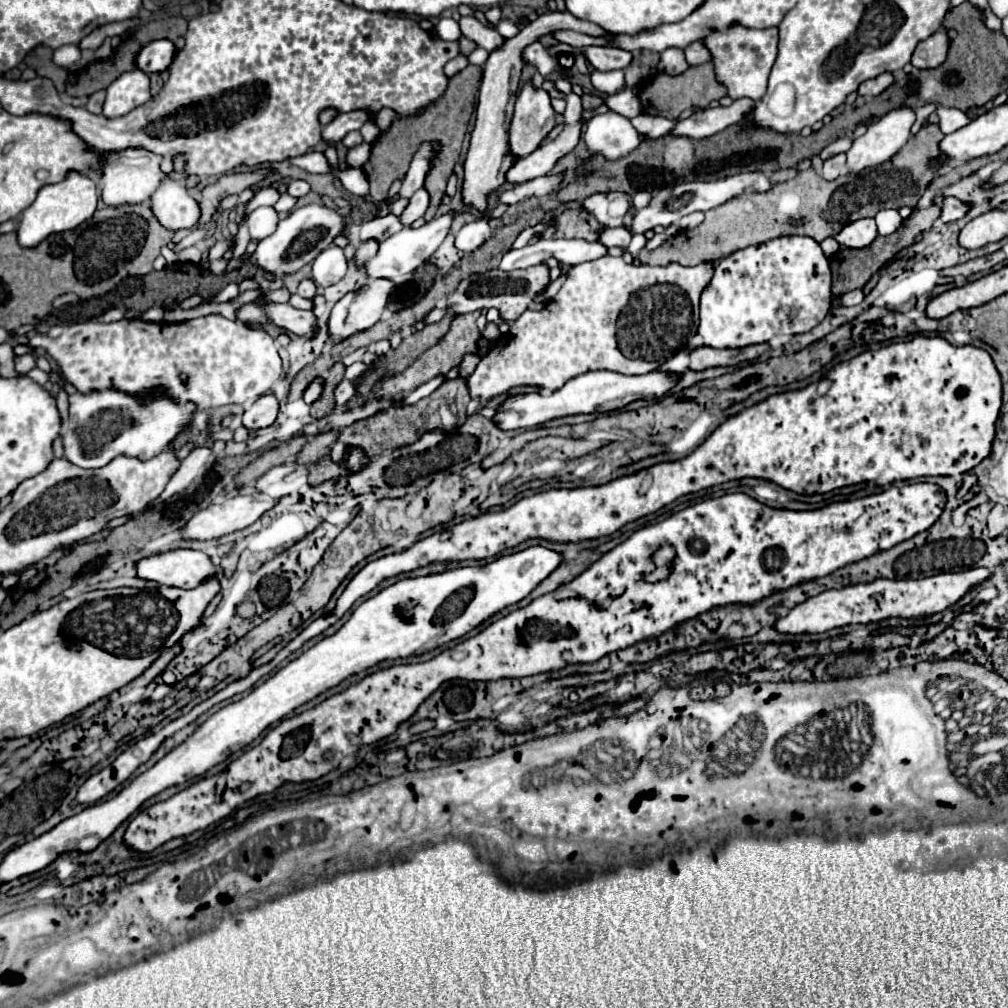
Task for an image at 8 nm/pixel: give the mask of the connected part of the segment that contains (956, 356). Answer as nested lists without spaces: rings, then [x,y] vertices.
[[[917,335],[911,341],[891,343],[877,351],[865,351],[851,361],[839,363],[835,369],[826,374],[826,377],[831,381],[831,387],[823,397],[817,395],[815,383],[799,391],[773,395],[767,401],[757,403],[745,409],[743,413],[727,419],[713,431],[713,435],[703,445],[699,445],[689,457],[681,461],[659,463],[655,467],[643,469],[635,475],[619,477],[599,487],[541,491],[531,497],[523,497],[509,509],[497,513],[483,513],[475,519],[467,519],[459,525],[449,527],[443,533],[433,533],[431,537],[417,541],[407,551],[385,555],[377,561],[369,561],[349,581],[349,585],[337,599],[337,605],[329,615],[329,625],[341,619],[341,615],[349,611],[349,607],[361,595],[375,589],[383,579],[415,571],[435,561],[451,563],[467,559],[477,561],[489,559],[501,553],[503,549],[517,547],[529,537],[547,539],[551,543],[577,543],[585,539],[611,535],[623,525],[649,513],[655,513],[687,493],[695,493],[725,481],[759,477],[773,481],[795,493],[805,493],[809,483],[819,483],[819,493],[827,493],[863,481],[889,485],[893,481],[905,481],[915,477],[961,475],[979,465],[991,451],[991,443],[995,437],[995,421],[1001,409],[1001,377],[989,353],[979,347],[973,345],[955,347],[947,343],[943,337]]]

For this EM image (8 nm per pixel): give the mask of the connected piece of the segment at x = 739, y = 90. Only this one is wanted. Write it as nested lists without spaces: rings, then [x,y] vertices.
[[[729,27],[725,31],[713,31],[709,33],[703,43],[713,51],[713,65],[717,71],[717,79],[725,83],[729,97],[749,97],[753,101],[759,101],[761,95],[765,95],[767,79],[771,73],[771,67],[777,59],[777,29],[747,29],[747,27]]]

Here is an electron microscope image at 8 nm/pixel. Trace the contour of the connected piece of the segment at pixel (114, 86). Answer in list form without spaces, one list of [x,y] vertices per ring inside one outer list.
[[[133,69],[123,75],[119,75],[109,87],[107,87],[107,99],[103,105],[103,115],[113,119],[127,115],[135,107],[147,103],[151,99],[149,93],[149,77],[147,73]]]

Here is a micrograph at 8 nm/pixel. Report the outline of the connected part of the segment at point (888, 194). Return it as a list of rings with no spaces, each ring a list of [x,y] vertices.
[[[929,123],[911,135],[895,157],[879,167],[863,171],[861,175],[845,175],[835,181],[825,181],[821,175],[815,175],[813,169],[807,169],[799,171],[791,181],[777,183],[769,195],[753,195],[753,191],[749,191],[749,195],[739,195],[737,199],[707,211],[705,221],[691,231],[691,237],[687,237],[681,247],[675,247],[671,237],[655,251],[641,249],[639,261],[649,265],[669,265],[675,261],[691,267],[705,261],[719,261],[749,245],[759,245],[785,235],[805,235],[821,243],[825,237],[835,237],[845,225],[861,217],[875,217],[881,209],[901,209],[903,205],[915,207],[923,189],[927,189],[939,169],[939,165],[929,161],[937,157],[937,143],[941,139],[943,133],[939,125]]]

